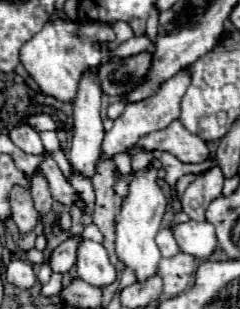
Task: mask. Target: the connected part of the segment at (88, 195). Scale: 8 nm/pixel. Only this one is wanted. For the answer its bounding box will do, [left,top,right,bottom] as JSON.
[71,176,95,212]

